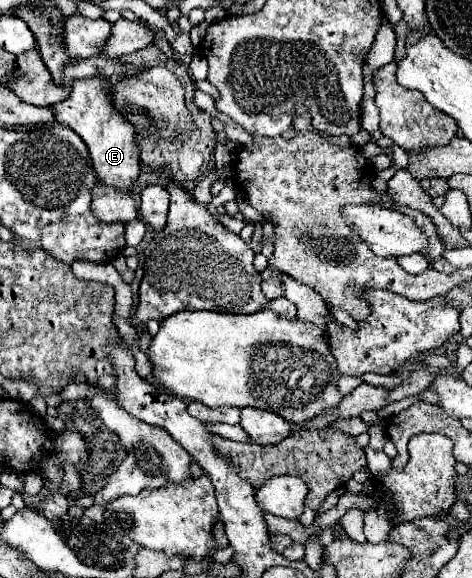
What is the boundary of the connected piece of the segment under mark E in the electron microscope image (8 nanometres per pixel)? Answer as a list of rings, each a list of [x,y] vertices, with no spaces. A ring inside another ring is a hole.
[[[102,76],[74,80],[68,100],[54,106],[56,120],[72,128],[88,146],[92,166],[96,168],[96,178],[102,186],[112,186],[122,192],[130,192],[140,176],[140,152],[136,144],[136,132],[112,106],[110,100],[110,80]]]

